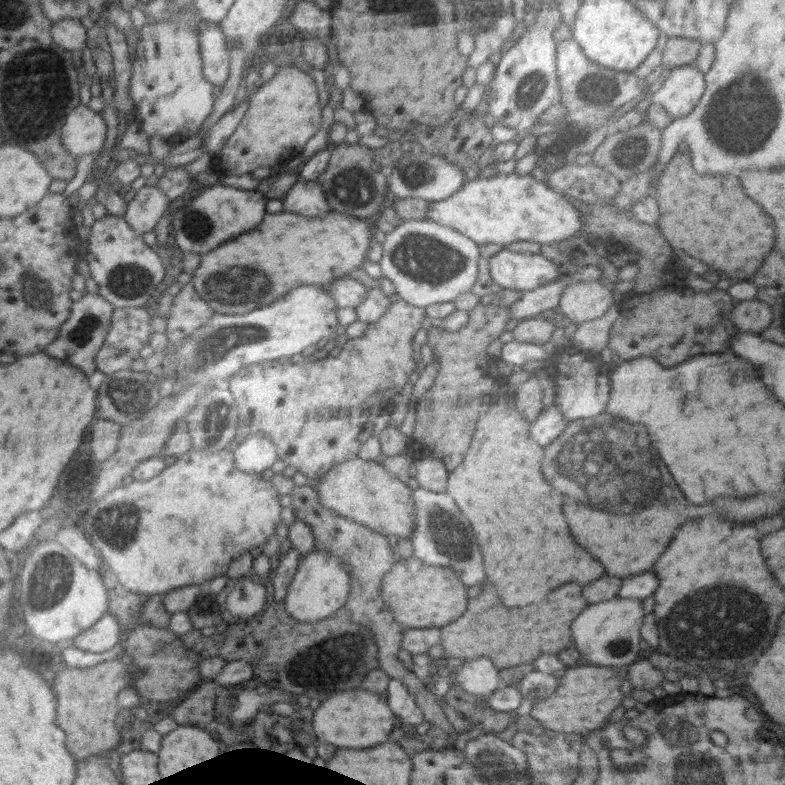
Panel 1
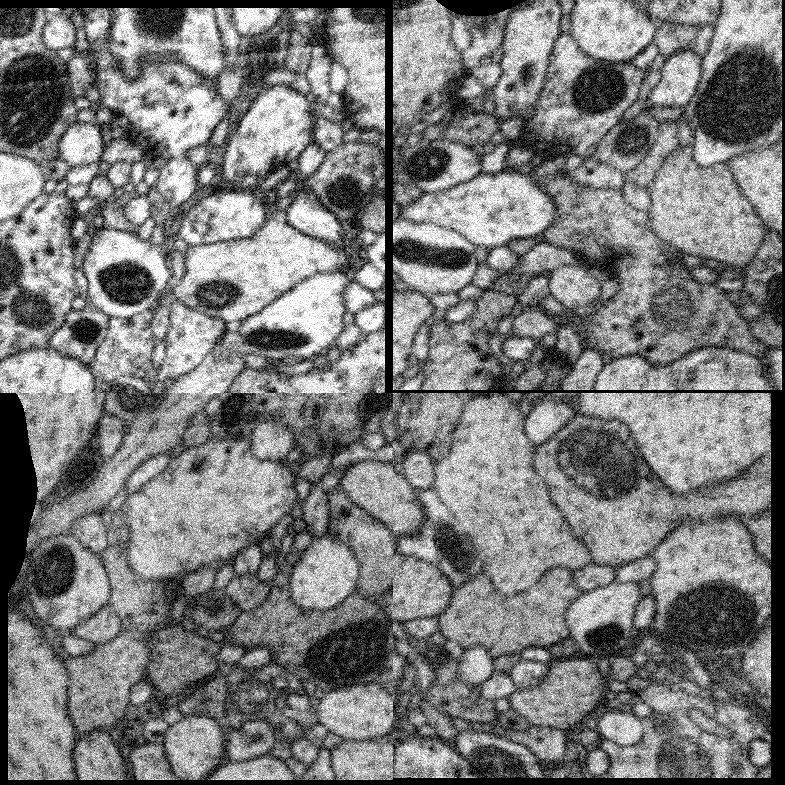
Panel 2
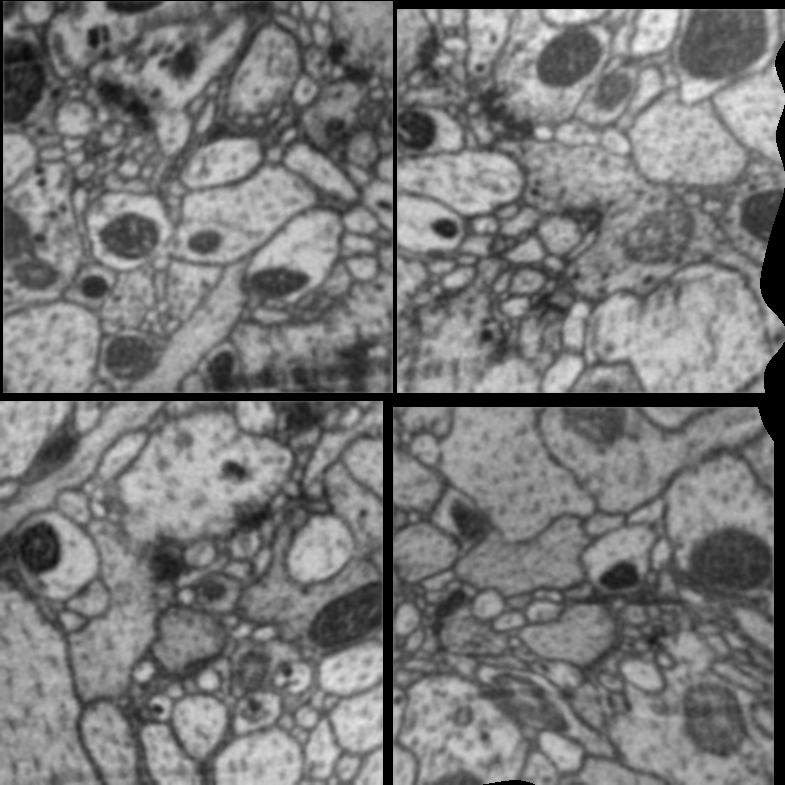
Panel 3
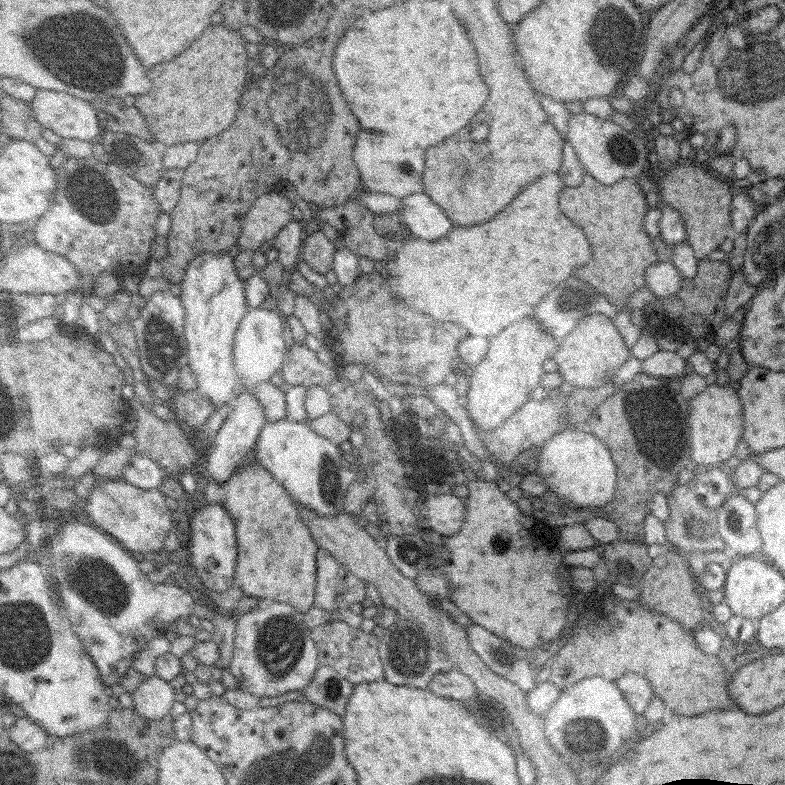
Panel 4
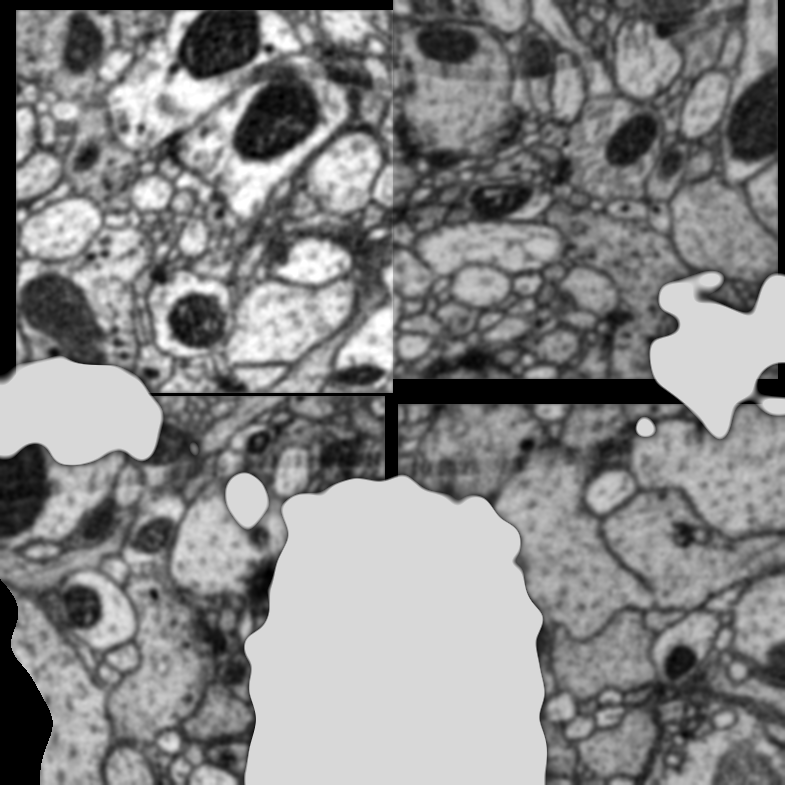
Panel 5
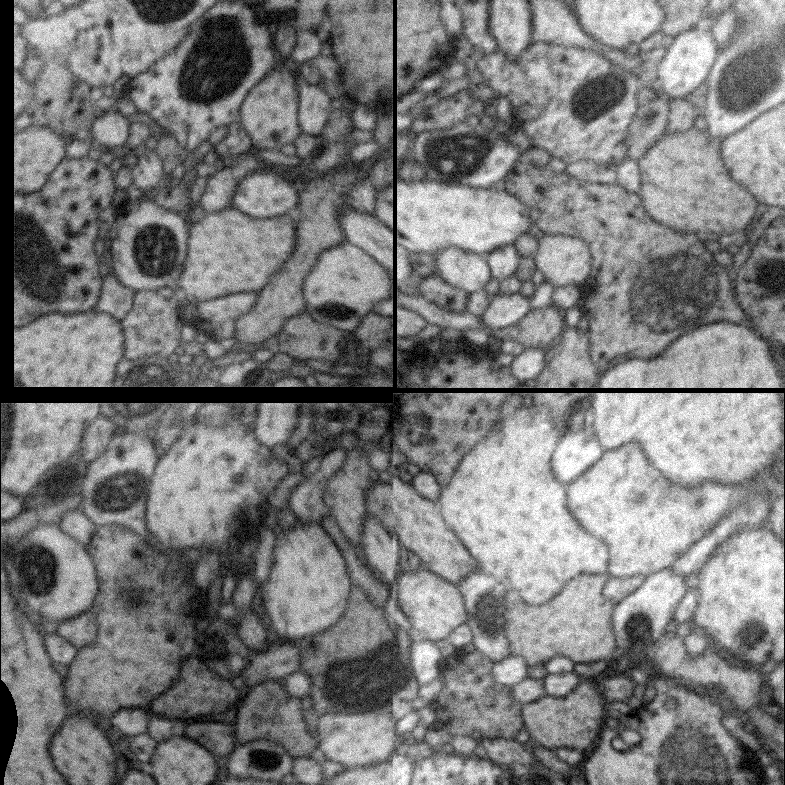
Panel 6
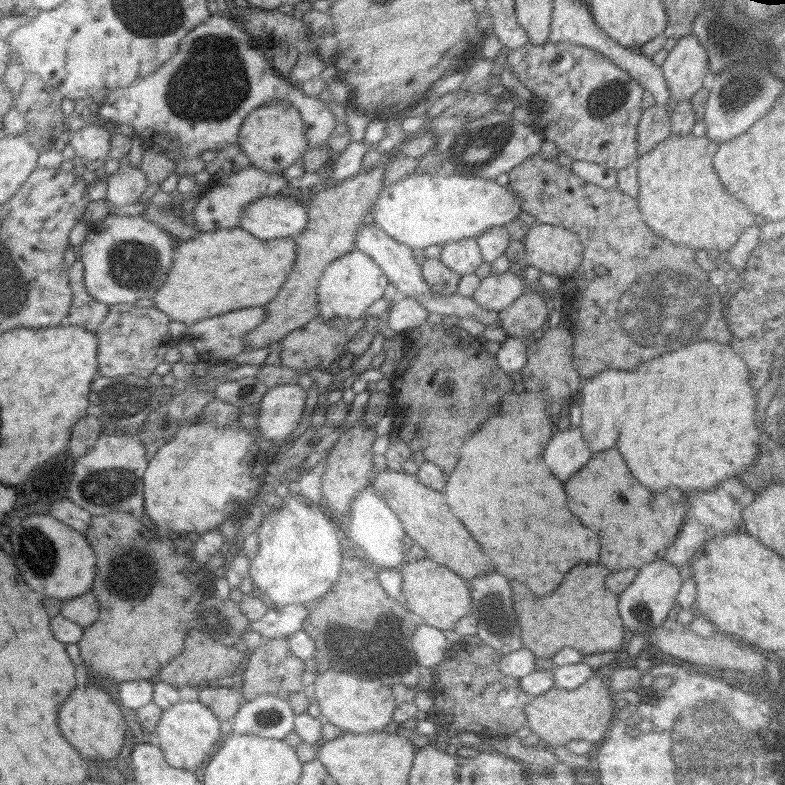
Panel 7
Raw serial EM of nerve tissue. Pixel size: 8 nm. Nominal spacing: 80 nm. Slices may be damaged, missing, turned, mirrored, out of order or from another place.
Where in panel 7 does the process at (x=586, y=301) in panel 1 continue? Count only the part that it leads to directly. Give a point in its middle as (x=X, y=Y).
(x=556, y=250)

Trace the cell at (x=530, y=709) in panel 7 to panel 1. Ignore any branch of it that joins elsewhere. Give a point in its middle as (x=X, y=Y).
(x=587, y=696)

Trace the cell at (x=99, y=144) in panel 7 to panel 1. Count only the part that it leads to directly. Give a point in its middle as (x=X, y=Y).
(x=84, y=133)

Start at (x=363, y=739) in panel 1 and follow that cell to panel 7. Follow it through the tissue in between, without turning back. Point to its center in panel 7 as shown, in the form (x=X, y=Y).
(x=358, y=705)

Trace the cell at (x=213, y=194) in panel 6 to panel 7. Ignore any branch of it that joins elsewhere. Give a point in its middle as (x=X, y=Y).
(x=220, y=209)

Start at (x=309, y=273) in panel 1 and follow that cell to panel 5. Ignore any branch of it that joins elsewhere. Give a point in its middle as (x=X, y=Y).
(x=280, y=325)

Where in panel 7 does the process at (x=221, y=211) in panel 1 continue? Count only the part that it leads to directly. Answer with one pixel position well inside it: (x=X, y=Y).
(x=275, y=218)

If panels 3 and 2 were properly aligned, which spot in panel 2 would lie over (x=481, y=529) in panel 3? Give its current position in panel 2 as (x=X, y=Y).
(x=475, y=570)

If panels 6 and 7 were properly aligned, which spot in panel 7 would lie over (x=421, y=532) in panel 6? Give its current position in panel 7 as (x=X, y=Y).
(x=425, y=524)

